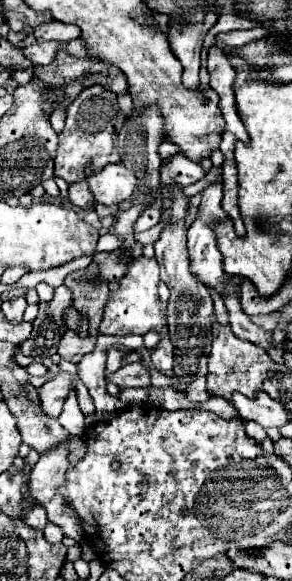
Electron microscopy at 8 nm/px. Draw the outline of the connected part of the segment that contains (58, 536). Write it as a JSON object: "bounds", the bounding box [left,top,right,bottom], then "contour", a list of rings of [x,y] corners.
{"bounds":[43,522,64,543],"contour":[[[51,522],[47,523],[43,530],[43,534],[50,543],[59,543],[64,538],[64,534],[61,528]]]}

